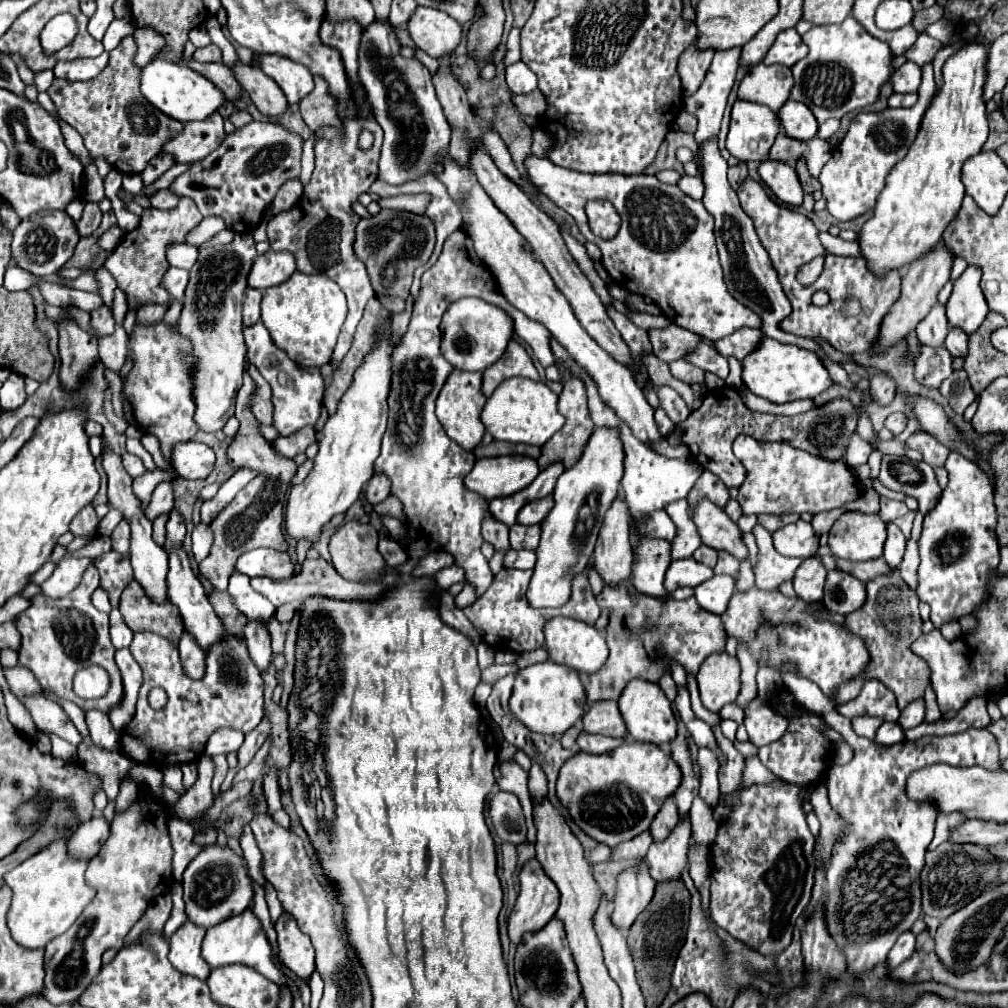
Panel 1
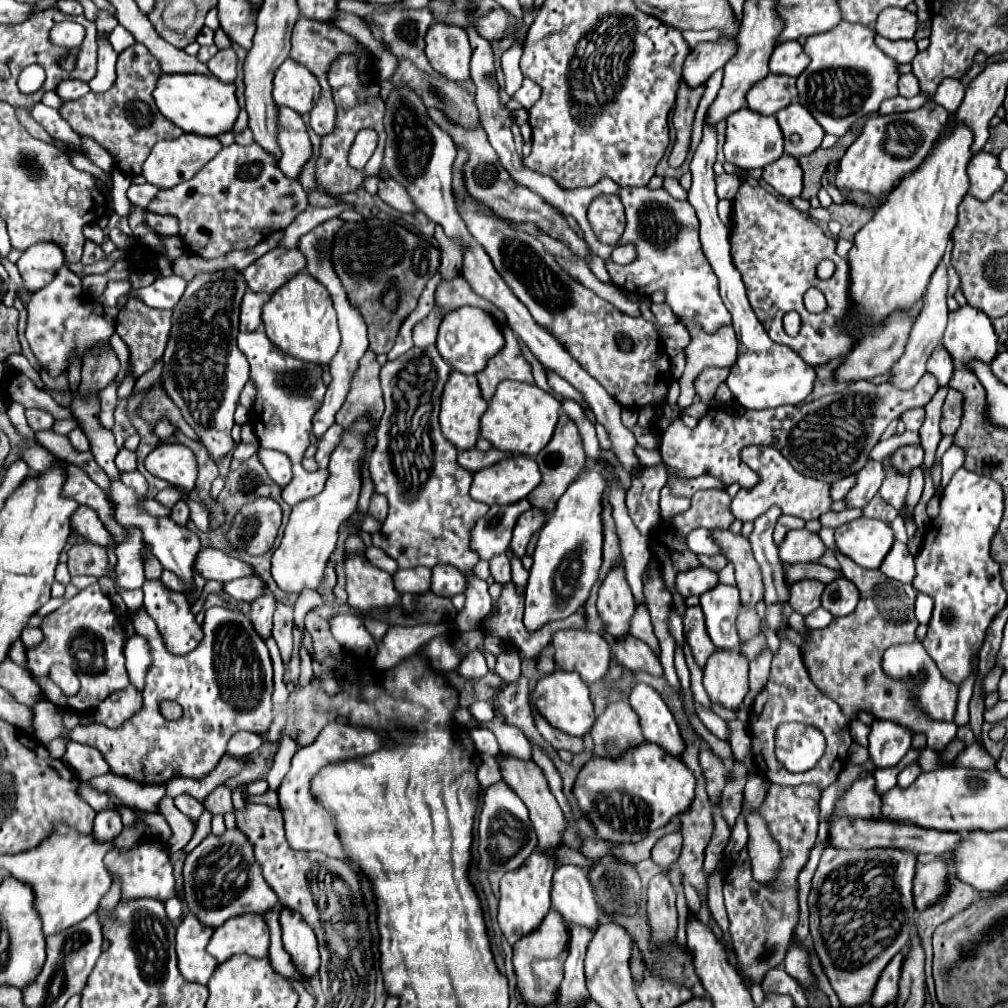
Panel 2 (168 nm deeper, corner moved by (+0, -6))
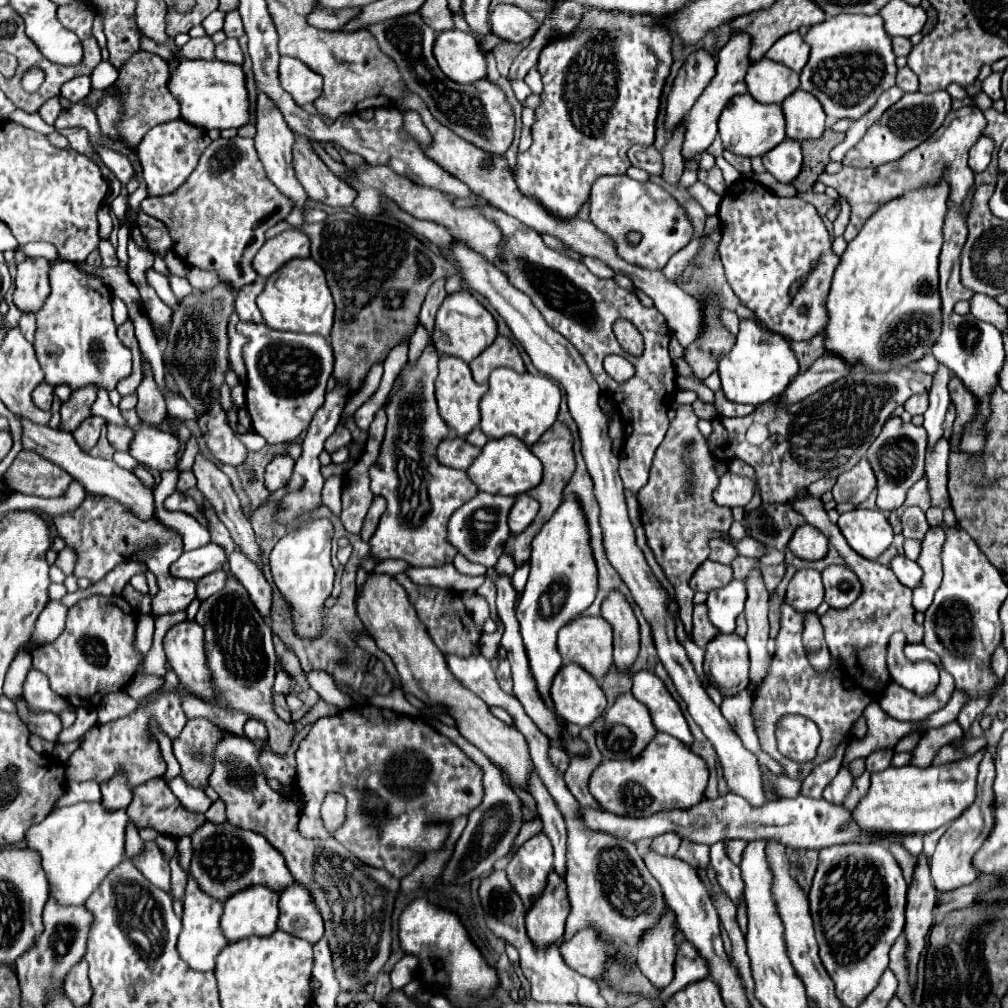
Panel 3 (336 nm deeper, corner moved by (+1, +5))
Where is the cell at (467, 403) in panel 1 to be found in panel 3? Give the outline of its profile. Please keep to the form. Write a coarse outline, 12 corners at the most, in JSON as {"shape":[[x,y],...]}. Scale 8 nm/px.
{"shape":[[440,355],[436,399],[458,437],[480,423],[488,385],[458,357]]}

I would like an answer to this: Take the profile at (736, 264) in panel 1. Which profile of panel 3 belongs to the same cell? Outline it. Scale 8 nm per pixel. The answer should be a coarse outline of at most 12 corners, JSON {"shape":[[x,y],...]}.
{"shape":[[723,156],[715,158],[728,186],[741,175]]}

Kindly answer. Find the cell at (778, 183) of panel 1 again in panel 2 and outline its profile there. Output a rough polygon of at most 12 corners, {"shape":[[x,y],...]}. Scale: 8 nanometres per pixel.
{"shape":[[783,154],[763,168],[763,180],[785,198],[803,190],[797,158]]}

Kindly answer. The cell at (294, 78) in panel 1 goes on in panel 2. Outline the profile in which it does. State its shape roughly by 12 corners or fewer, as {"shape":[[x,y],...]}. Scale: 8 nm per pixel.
{"shape":[[295,60],[275,72],[273,98],[307,114],[319,98],[317,78]]}

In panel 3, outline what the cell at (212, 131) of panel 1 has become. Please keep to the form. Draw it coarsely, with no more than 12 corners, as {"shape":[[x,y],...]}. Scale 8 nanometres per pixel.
{"shape":[[182,119],[138,145],[148,195],[178,189],[212,143]]}

